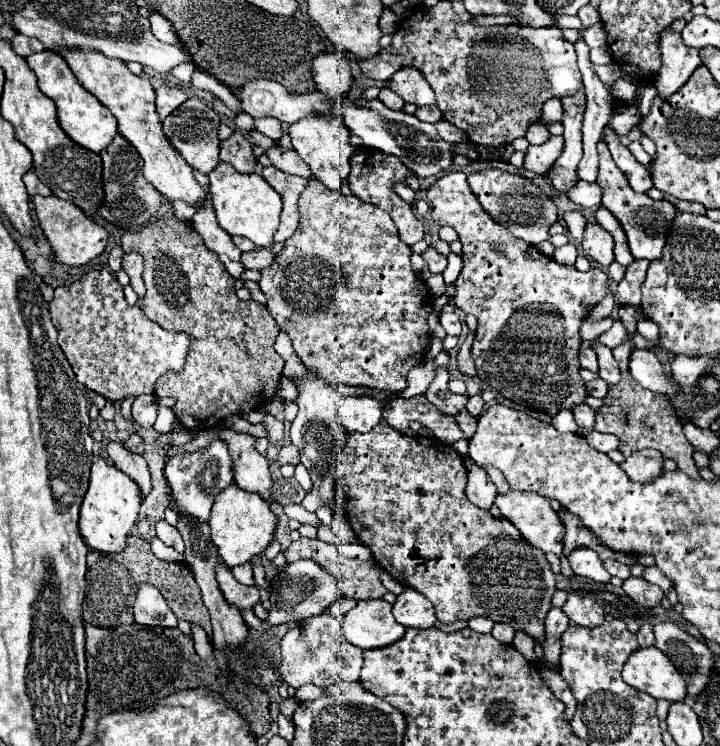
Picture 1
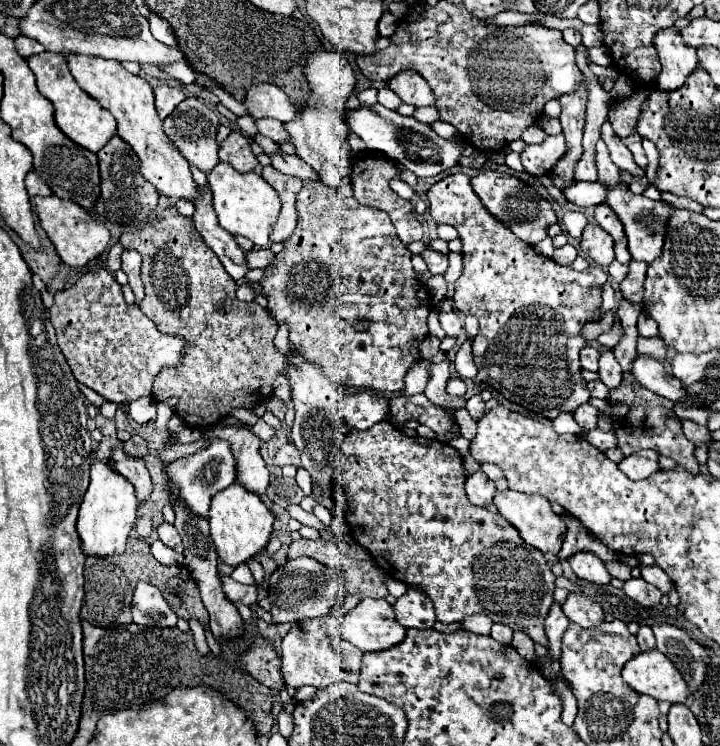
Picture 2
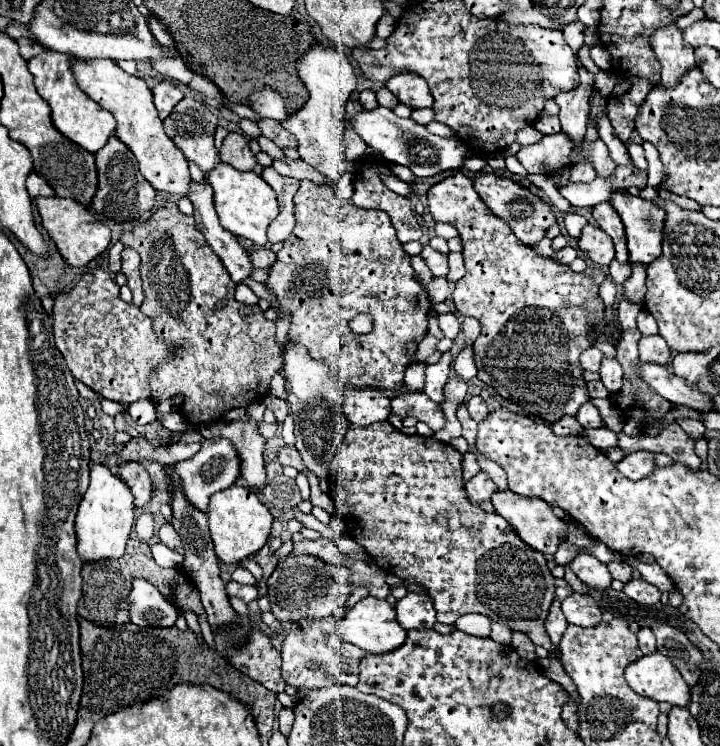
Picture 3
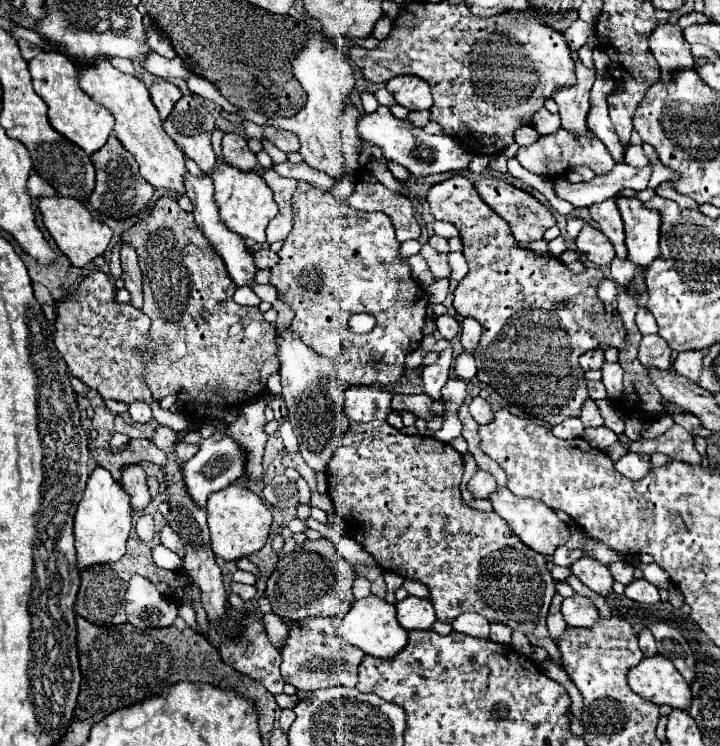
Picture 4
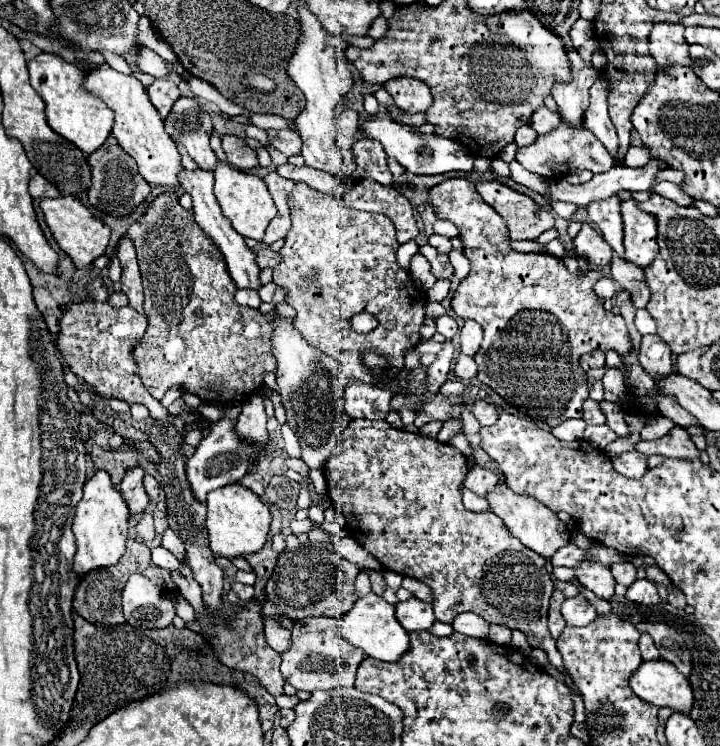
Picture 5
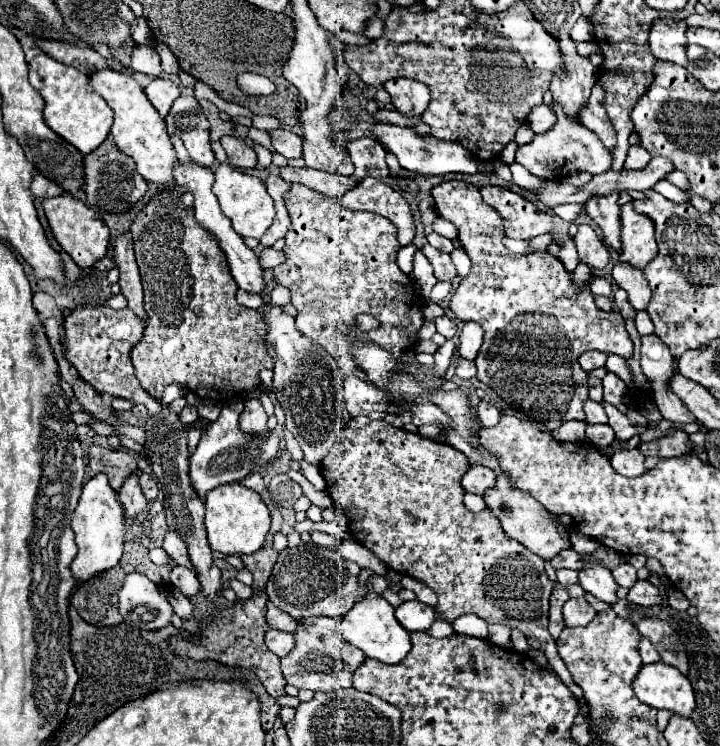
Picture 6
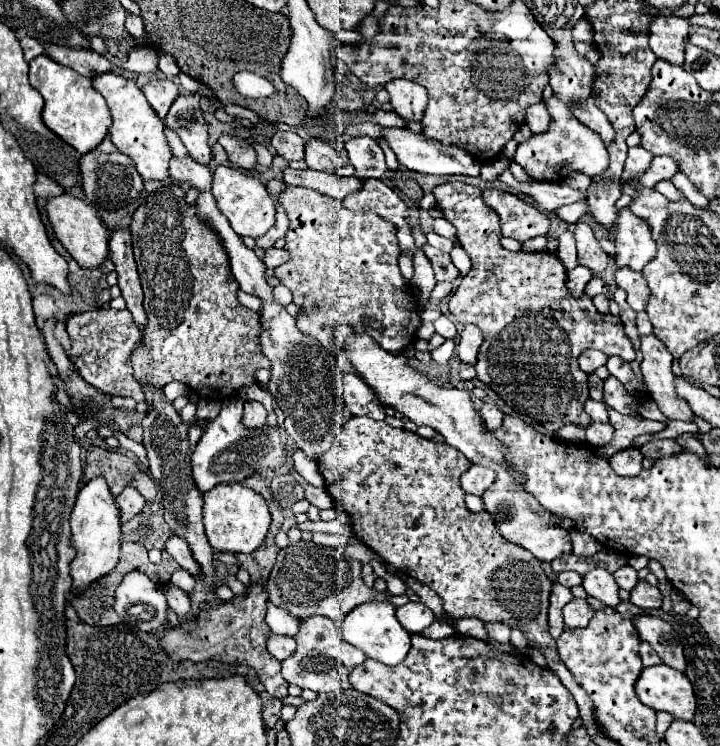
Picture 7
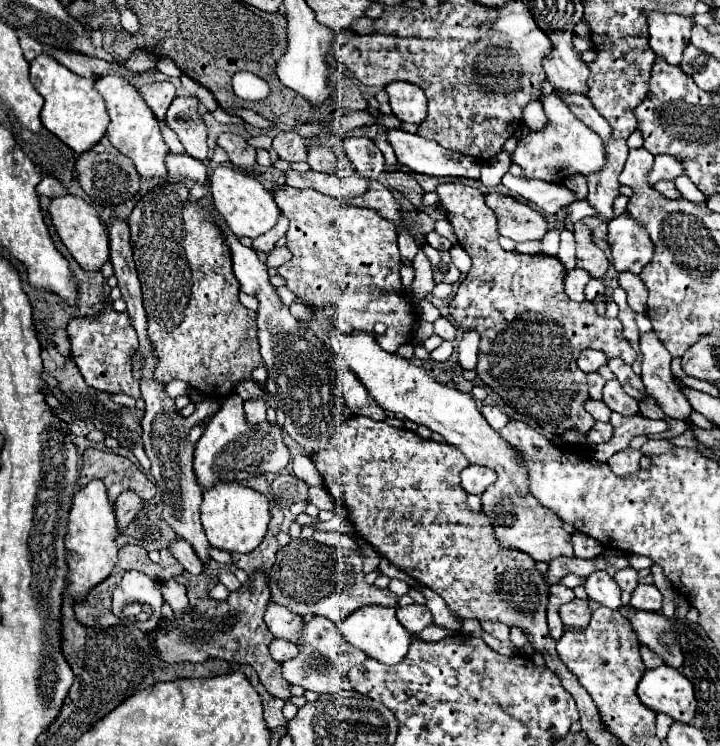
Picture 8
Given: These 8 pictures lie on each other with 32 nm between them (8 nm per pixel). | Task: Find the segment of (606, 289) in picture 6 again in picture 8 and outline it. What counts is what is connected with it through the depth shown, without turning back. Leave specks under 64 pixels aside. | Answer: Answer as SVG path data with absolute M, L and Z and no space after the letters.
M590 280L588 284L586 284L586 300L590 300L590 302L594 302L594 298L596 296L600 296L600 294L604 294L606 292L606 288L604 288L604 282L602 280Z

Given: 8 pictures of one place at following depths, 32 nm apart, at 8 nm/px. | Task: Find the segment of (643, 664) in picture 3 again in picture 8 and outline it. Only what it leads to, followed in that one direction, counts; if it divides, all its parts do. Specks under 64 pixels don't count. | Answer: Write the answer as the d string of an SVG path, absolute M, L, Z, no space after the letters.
M670 666L646 670L638 684L638 698L650 710L668 714L682 724L690 724L696 714L692 682Z

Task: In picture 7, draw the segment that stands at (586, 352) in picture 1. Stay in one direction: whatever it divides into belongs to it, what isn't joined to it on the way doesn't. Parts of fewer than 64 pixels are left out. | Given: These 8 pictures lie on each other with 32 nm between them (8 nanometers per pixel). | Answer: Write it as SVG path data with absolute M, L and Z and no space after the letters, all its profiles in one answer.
M588 350L588 352L582 352L580 358L578 358L578 364L580 368L586 372L586 374L592 374L596 368L604 366L608 360L608 356L600 350Z

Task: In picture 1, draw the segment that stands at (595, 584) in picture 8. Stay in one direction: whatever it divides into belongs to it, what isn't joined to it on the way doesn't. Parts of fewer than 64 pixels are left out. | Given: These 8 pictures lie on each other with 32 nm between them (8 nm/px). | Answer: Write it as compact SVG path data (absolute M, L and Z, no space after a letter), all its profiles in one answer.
M576 548L568 556L568 562L570 562L570 566L572 566L572 570L574 570L576 576L590 578L594 582L604 582L604 584L610 582L610 574L606 572L602 560L590 548Z

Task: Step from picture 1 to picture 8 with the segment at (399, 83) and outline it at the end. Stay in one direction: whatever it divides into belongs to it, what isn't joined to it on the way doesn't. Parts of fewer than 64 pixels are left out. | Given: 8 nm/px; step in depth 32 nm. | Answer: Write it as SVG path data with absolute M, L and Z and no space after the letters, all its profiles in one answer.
M392 82L386 86L386 92L390 96L390 108L392 114L400 122L412 122L422 124L426 116L426 96L418 86L412 86L408 82Z

